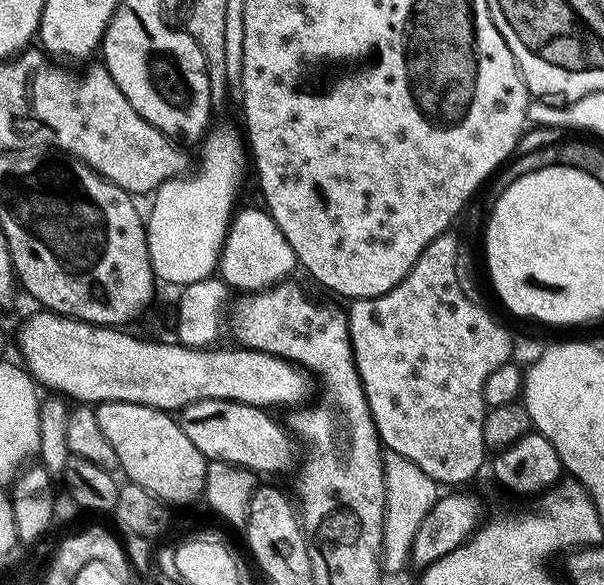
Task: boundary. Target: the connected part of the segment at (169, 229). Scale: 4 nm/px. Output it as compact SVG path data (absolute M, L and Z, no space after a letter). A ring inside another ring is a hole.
M212 127L202 141L203 161L190 176L184 174L165 182L154 193L155 205L146 217L149 258L156 281L176 284L179 290L219 272L223 243L226 242L239 191L249 176L249 148L242 131Z

